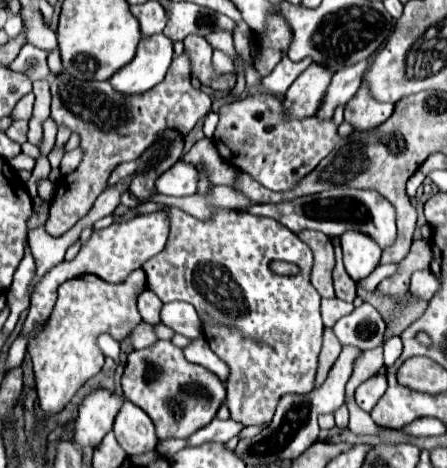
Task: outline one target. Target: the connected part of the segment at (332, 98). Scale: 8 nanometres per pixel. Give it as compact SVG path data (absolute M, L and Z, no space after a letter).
M367 60L361 64L355 64L353 68L343 68L341 72L337 72L323 96L323 102L315 114L317 120L331 120L337 106L347 104L347 100L357 92L363 74L367 70Z

